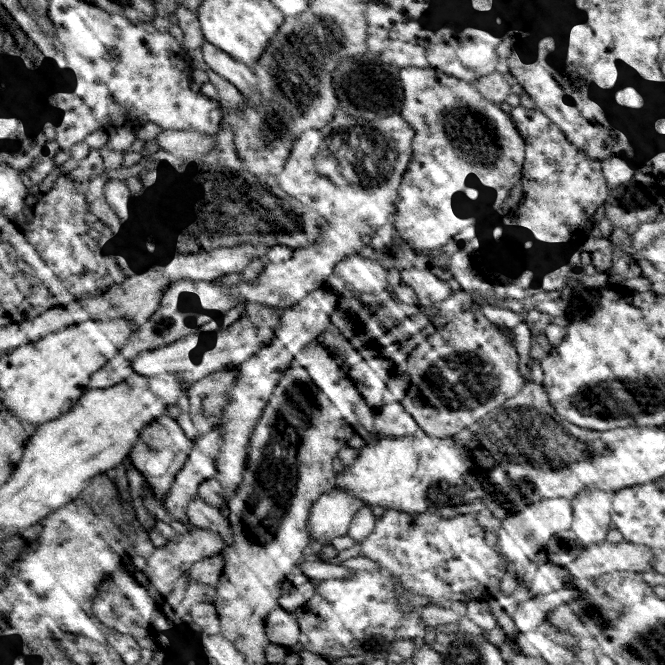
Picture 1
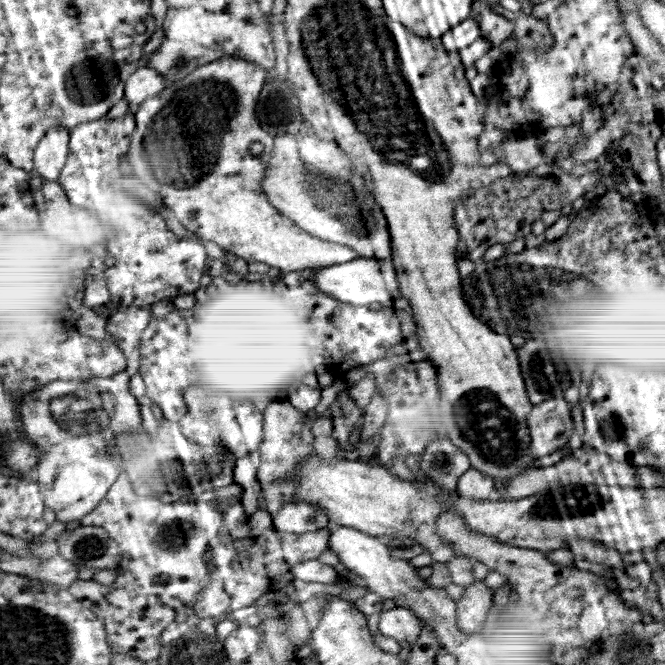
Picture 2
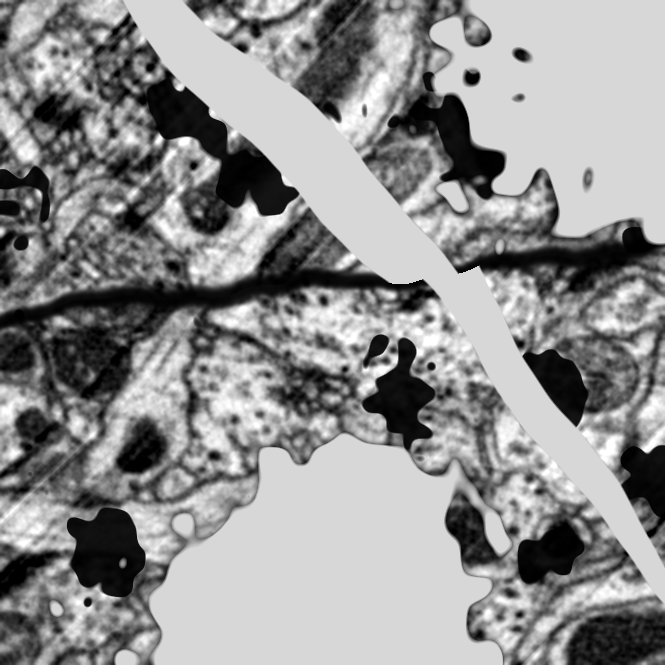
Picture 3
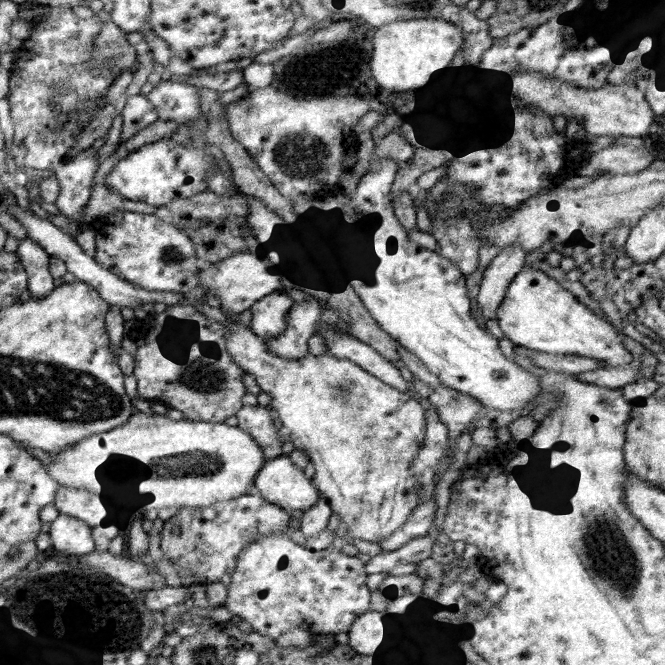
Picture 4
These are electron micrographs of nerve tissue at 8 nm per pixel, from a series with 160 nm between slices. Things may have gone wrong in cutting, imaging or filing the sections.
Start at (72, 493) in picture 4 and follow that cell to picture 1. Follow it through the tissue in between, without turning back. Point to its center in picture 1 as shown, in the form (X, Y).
(520, 535)

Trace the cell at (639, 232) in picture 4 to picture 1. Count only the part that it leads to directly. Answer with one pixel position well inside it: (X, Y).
(0, 187)

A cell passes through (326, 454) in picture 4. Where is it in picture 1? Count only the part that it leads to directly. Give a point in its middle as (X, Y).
(289, 457)

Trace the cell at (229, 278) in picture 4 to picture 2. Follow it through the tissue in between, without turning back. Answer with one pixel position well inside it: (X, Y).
(360, 282)

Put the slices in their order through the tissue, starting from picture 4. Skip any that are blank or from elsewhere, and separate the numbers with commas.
4, 1, 2, 3

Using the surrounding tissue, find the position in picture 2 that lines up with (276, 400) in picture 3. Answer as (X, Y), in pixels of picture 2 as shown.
(371, 406)

